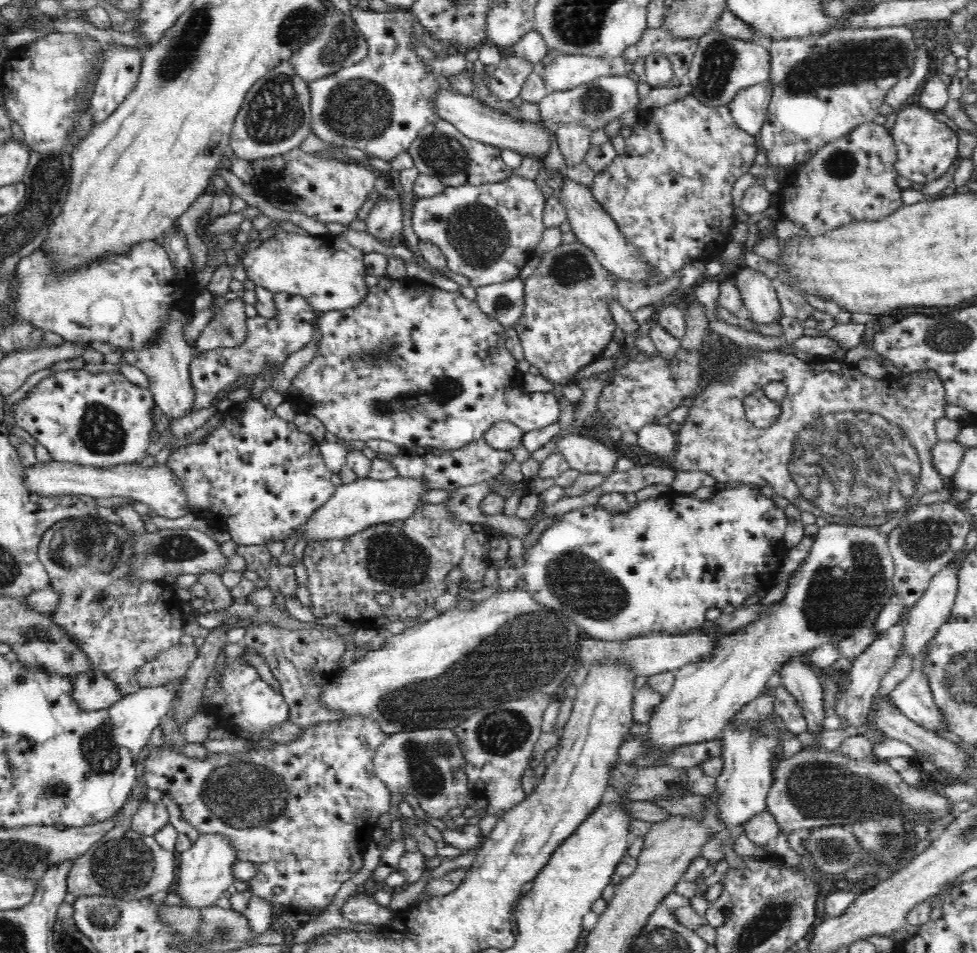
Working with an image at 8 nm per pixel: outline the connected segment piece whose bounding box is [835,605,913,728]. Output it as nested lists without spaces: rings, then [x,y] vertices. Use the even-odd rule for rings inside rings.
[[[904,605],[904,610],[900,614],[900,620],[885,631],[882,631],[876,640],[869,644],[865,651],[853,660],[850,670],[850,688],[848,692],[840,698],[836,703],[836,711],[840,719],[842,719],[842,727],[850,726],[864,726],[866,723],[866,716],[870,712],[870,702],[872,697],[877,694],[880,680],[884,678],[884,674],[894,666],[896,656],[902,653],[902,646],[904,646],[904,632],[911,616],[913,606]]]

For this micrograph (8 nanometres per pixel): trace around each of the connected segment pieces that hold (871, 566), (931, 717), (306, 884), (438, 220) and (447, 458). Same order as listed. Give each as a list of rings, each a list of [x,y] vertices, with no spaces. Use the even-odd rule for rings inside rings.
[[[826,522],[817,533],[810,554],[789,578],[783,599],[769,604],[756,620],[741,626],[734,633],[717,636],[709,655],[675,671],[674,688],[670,690],[668,698],[658,705],[657,713],[651,720],[648,739],[652,755],[675,746],[717,739],[724,725],[736,713],[740,713],[745,705],[758,698],[768,680],[788,660],[804,658],[811,650],[826,642],[835,643],[852,636],[856,630],[874,626],[874,621],[890,602],[890,596],[895,594],[894,555],[888,545],[890,533],[878,526],[837,522]]]
[[[923,653],[914,657],[913,670],[905,680],[889,693],[889,703],[912,722],[926,729],[945,728],[941,723],[942,713],[935,703],[928,679],[922,674]]]
[[[358,715],[355,717],[344,717],[342,719],[333,721],[319,722],[317,725],[308,725],[301,728],[301,733],[296,738],[294,738],[294,740],[285,743],[273,741],[272,743],[270,743],[269,746],[266,746],[266,748],[252,747],[251,749],[236,751],[232,754],[228,752],[209,752],[206,755],[206,758],[190,758],[189,756],[182,754],[180,751],[170,749],[166,746],[156,747],[156,749],[151,752],[151,755],[145,760],[144,777],[146,777],[147,788],[155,788],[156,790],[160,790],[163,795],[168,794],[168,796],[170,796],[170,800],[174,800],[174,802],[176,802],[176,805],[178,805],[178,808],[182,813],[182,818],[190,826],[192,826],[193,829],[196,829],[198,833],[200,833],[200,835],[220,835],[222,839],[228,839],[228,841],[230,841],[230,848],[232,848],[232,851],[234,851],[234,857],[236,857],[239,862],[250,862],[256,867],[256,875],[254,876],[254,878],[250,878],[250,880],[247,881],[247,890],[250,891],[252,895],[258,896],[259,898],[264,898],[266,900],[270,900],[275,903],[277,907],[281,908],[313,908],[314,910],[324,910],[332,902],[332,899],[334,898],[338,890],[340,890],[342,884],[344,884],[344,882],[346,882],[347,880],[350,880],[350,878],[354,876],[354,873],[360,870],[361,866],[363,865],[364,854],[370,843],[373,841],[373,830],[378,827],[379,820],[382,818],[382,816],[388,814],[392,806],[392,793],[390,792],[390,789],[374,774],[373,764],[371,761],[374,756],[375,750],[377,749],[377,746],[385,739],[385,736],[386,734],[380,728],[378,722],[372,720],[371,718],[366,718],[362,715]]]
[[[511,176],[510,178],[504,180],[504,182],[488,183],[481,185],[460,185],[453,187],[445,187],[445,189],[440,192],[440,194],[434,195],[432,198],[418,198],[415,202],[415,207],[413,209],[413,229],[415,234],[418,235],[419,239],[422,241],[430,241],[434,243],[444,254],[448,270],[454,272],[454,274],[461,274],[466,276],[469,280],[469,285],[472,288],[480,288],[480,286],[488,286],[489,284],[500,284],[500,282],[508,282],[508,280],[514,280],[519,278],[520,271],[524,268],[524,265],[530,260],[531,256],[534,255],[534,250],[540,242],[542,235],[545,231],[545,226],[543,225],[543,208],[545,207],[545,200],[542,197],[542,193],[536,189],[534,185],[534,180],[528,178],[520,178],[519,176]]]
[[[484,437],[454,450],[415,449],[411,451],[409,448],[400,448],[398,453],[387,457],[387,462],[398,472],[399,478],[416,481],[422,478],[426,489],[447,491],[454,490],[458,486],[490,482],[494,476],[503,473],[512,461],[513,456],[510,451],[490,448]]]

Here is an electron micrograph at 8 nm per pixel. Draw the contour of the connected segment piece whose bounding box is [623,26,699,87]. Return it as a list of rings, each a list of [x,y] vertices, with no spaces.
[[[647,26],[642,31],[638,42],[627,46],[623,55],[634,63],[638,58],[646,57],[656,50],[663,52],[672,61],[672,68],[674,75],[676,75],[674,82],[670,82],[666,86],[672,87],[680,84],[682,76],[688,75],[698,44],[699,39],[697,38],[680,38],[676,37],[670,29]]]

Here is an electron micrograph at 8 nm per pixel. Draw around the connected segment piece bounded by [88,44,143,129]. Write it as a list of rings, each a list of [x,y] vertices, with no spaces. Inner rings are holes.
[[[108,45],[106,64],[99,74],[88,108],[92,128],[101,126],[134,90],[142,61],[143,54],[135,47]]]

